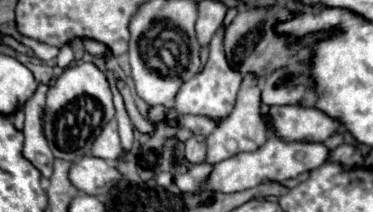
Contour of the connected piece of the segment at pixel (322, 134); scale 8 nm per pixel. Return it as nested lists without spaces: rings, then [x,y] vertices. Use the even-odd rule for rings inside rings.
[[[272,106],[270,112],[276,134],[288,142],[324,142],[340,128],[336,118],[326,116],[316,106]]]

